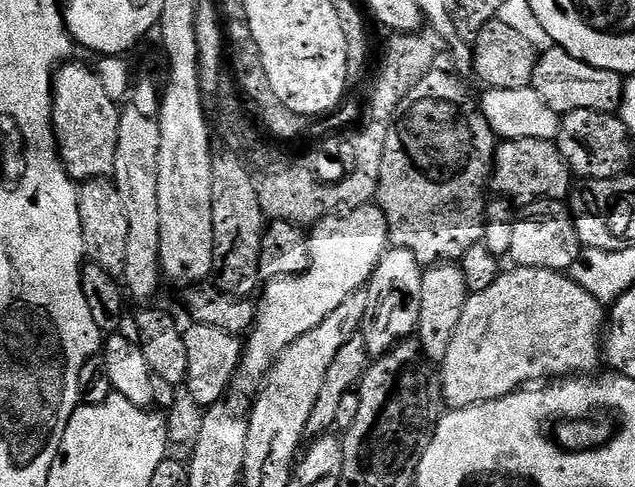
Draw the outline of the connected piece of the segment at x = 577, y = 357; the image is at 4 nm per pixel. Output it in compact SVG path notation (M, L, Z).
M543 267L515 268L510 270L509 273L508 270L501 272L500 278L494 283L490 283L490 287L486 287L486 291L478 291L471 294L466 307L462 311L462 319L458 319L458 327L452 332L450 347L446 351L442 368L438 373L442 390L442 401L449 410L465 409L471 405L493 401L499 397L515 393L517 389L531 386L533 383L544 383L549 379L563 379L573 375L592 375L601 368L599 365L602 365L602 334L606 329L605 306L601 305L598 299L594 299L594 295L590 295L590 291L578 287L578 283L574 283L567 272L545 269Z

